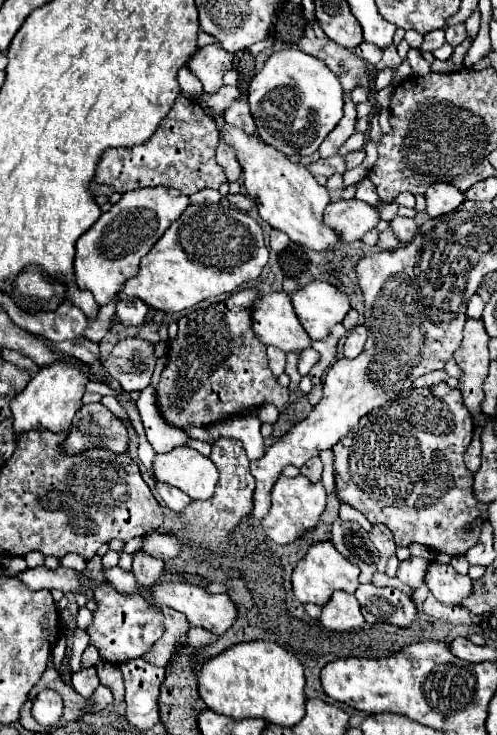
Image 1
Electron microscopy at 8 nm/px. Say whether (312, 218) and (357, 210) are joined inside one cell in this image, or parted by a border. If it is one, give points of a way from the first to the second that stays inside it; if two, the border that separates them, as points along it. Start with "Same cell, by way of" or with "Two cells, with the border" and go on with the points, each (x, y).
Two cells, with the border (333, 203), (324, 211), (323, 220), (326, 225), (336, 230), (337, 234), (340, 234), (342, 243)

